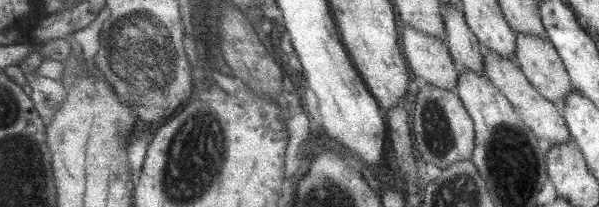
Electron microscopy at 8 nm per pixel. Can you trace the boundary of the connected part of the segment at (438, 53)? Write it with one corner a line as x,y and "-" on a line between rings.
405,25
402,29
402,45
408,67
418,82
426,81
442,89
456,91
461,72
454,63
446,42

